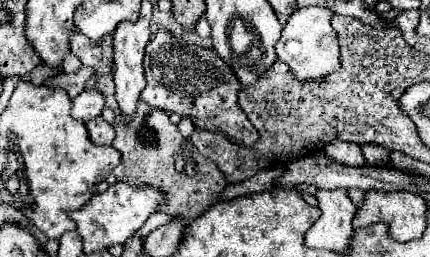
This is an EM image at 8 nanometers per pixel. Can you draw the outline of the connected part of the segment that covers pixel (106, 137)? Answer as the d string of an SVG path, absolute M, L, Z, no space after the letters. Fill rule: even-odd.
M101 116L87 122L87 132L89 132L89 138L93 144L111 144L115 138L115 128L111 124L107 124Z

